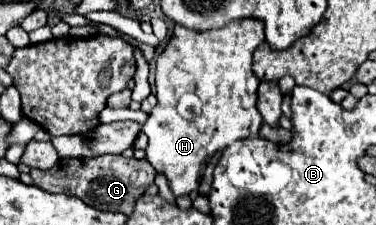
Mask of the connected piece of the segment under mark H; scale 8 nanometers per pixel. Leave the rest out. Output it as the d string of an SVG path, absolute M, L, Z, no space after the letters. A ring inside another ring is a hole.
M239 19L229 23L229 27L205 33L175 25L171 41L157 59L157 105L143 125L143 133L149 137L147 161L157 173L167 177L175 197L197 191L203 165L219 149L235 139L259 135L263 117L257 111L257 87L261 81L251 69L251 59L263 41L263 21L259 19ZM185 93L195 93L203 103L201 115L195 119L183 119L177 113L177 103Z

